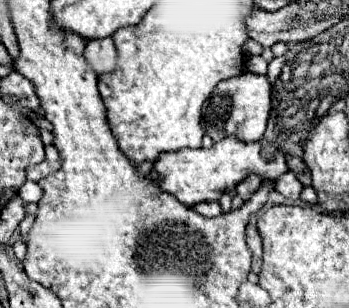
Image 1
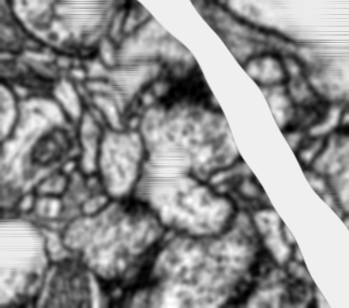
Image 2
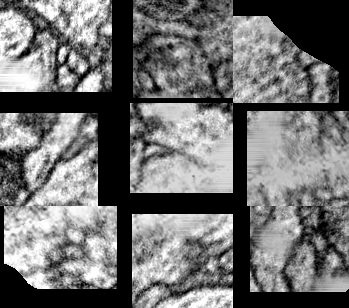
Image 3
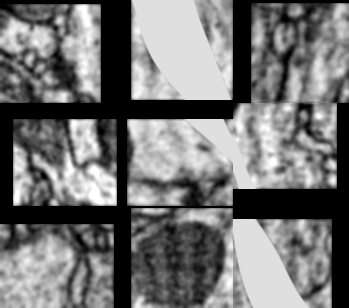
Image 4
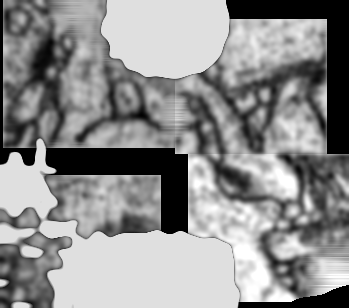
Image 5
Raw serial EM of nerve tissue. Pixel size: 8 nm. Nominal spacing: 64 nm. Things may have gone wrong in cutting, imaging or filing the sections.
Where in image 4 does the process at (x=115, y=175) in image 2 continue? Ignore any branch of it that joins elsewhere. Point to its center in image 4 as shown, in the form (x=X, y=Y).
(x=92, y=134)

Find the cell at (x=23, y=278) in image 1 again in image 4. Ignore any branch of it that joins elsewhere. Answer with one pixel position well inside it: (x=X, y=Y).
(x=324, y=305)

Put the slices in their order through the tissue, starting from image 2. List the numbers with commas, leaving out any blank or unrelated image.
2, 3, 5, 1, 4

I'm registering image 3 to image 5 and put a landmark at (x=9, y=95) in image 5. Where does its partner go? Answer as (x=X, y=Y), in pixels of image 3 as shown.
(x=345, y=261)

